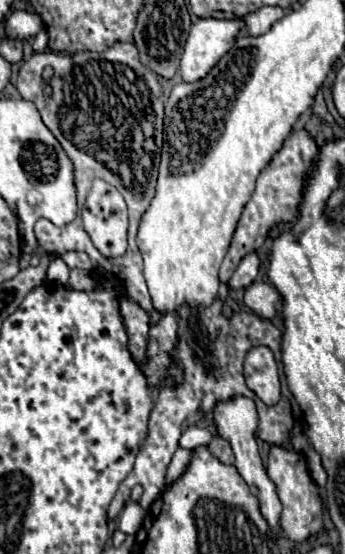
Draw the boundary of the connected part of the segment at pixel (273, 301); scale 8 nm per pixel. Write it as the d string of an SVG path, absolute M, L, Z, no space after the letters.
M253 282L249 288L245 288L243 302L259 318L269 320L281 312L281 298L279 298L277 290L267 282Z

